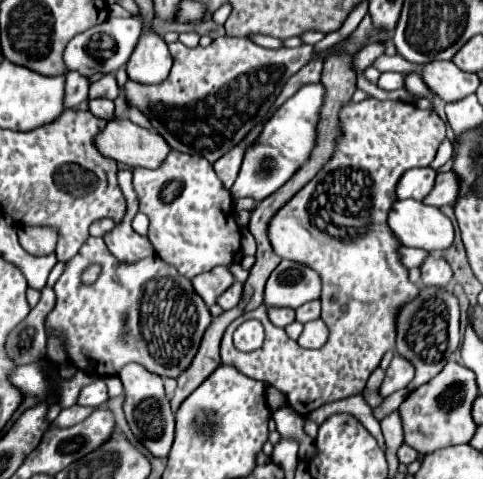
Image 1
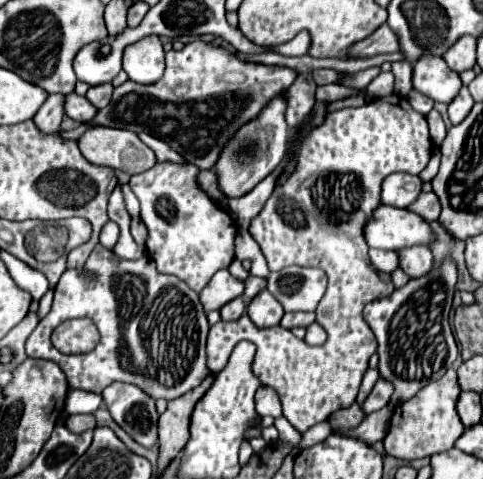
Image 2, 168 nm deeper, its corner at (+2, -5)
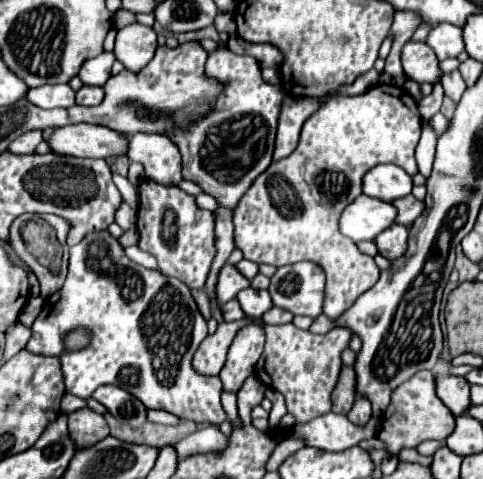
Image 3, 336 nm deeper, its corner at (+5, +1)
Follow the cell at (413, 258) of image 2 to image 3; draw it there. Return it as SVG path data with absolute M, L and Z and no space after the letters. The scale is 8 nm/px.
M392 225L390 229L386 229L384 233L380 233L374 243L378 245L380 255L384 255L386 259L394 261L398 257L402 257L402 253L406 253L406 243L408 243L408 229L404 225Z

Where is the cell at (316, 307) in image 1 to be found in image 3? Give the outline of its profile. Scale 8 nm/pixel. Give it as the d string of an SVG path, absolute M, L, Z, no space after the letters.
M272 307L264 317L262 317L266 323L270 325L284 325L284 323L290 323L294 319L294 315L286 309L280 309L280 307Z

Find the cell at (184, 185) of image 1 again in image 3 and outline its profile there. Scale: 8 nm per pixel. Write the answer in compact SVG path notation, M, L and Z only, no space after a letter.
M142 179L138 185L138 235L140 249L156 257L158 269L186 283L190 289L204 289L210 275L210 263L214 261L214 213L198 209L192 195L184 193L176 185L162 185L152 179Z

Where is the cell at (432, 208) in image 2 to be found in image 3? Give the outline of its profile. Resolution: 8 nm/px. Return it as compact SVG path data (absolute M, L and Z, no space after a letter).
M406 195L406 197L398 199L398 201L394 201L392 205L398 209L396 223L406 225L406 227L410 227L426 211L426 203L418 201L414 195Z

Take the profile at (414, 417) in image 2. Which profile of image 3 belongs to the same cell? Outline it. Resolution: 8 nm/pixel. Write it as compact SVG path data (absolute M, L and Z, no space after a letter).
M422 371L394 391L392 403L382 417L382 429L378 433L378 439L386 445L388 453L398 455L402 449L414 449L428 439L444 441L454 431L454 415L446 409L446 405L442 405L442 401L438 401L434 379L436 375L432 371Z

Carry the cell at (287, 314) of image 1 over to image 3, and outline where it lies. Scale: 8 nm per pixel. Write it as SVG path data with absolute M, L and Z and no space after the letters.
M252 287L240 291L236 299L240 301L242 311L248 317L254 317L254 319L260 319L268 309L274 307L274 303L270 301L270 293L268 291L256 291Z

